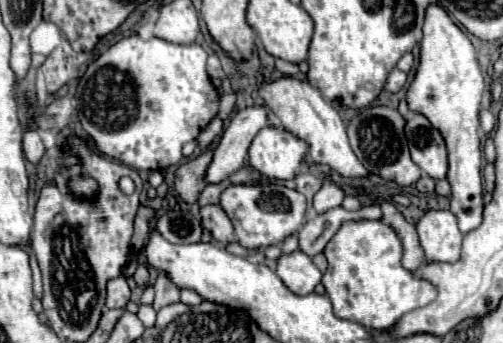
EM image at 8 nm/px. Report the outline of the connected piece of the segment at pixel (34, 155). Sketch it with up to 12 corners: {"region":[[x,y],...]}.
{"region":[[38,131],[24,133],[24,157],[38,165],[46,153]]}

